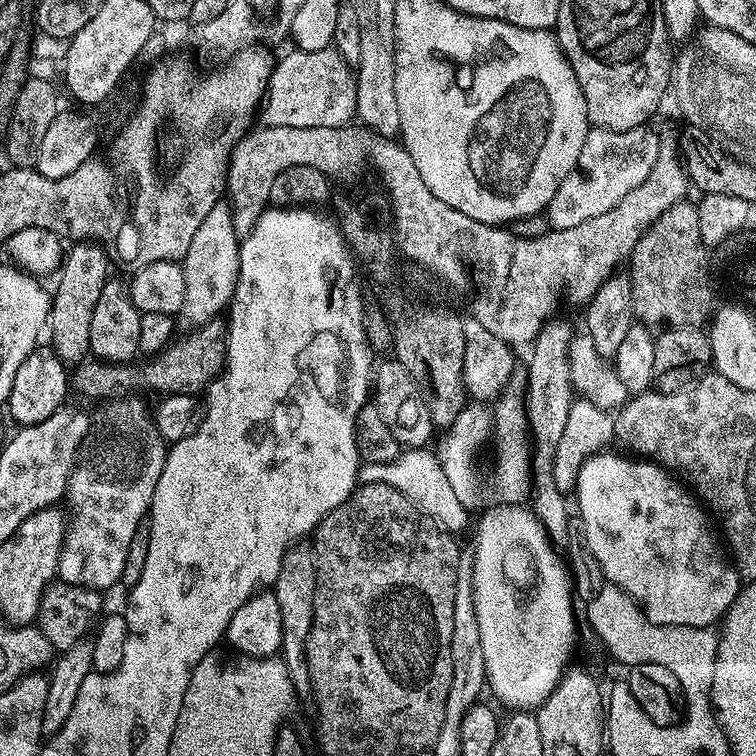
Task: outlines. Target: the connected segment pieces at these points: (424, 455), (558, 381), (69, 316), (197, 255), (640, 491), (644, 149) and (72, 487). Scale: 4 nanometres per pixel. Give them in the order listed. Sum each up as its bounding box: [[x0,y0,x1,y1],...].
[[357,447,467,534],[522,319,574,541],[50,242,110,366],[182,202,240,326],[574,450,742,628],[546,126,661,230],[59,402,169,590]]

